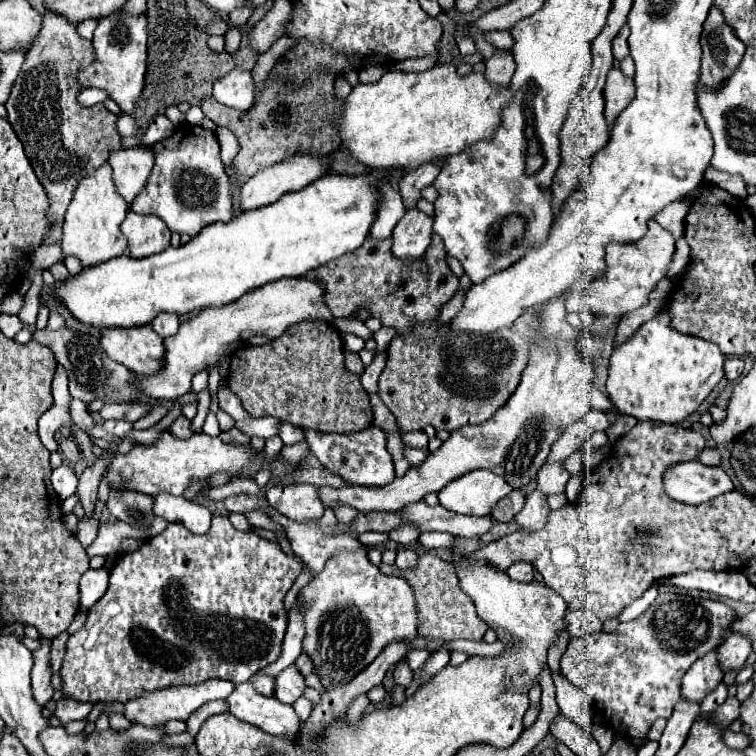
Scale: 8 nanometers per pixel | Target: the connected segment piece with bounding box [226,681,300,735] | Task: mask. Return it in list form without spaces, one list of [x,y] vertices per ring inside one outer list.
[[[248,681],[236,685],[226,703],[236,719],[256,725],[270,735],[294,735],[300,731],[292,705],[284,705],[274,697],[262,697]]]

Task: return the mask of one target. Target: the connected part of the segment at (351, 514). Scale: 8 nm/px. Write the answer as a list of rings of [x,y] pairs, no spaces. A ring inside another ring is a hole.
[[[338,503],[338,507],[334,509],[334,513],[336,513],[336,519],[340,523],[350,523],[358,515],[358,511],[354,511],[350,505],[342,505],[342,503]]]

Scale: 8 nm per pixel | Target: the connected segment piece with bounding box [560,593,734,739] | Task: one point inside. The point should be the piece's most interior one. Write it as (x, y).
(634, 675)

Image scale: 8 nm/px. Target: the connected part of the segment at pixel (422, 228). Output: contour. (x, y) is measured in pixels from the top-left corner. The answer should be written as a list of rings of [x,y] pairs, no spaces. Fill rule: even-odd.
[[[414,209],[398,221],[392,233],[392,253],[400,259],[418,259],[426,253],[432,237],[432,217]]]

